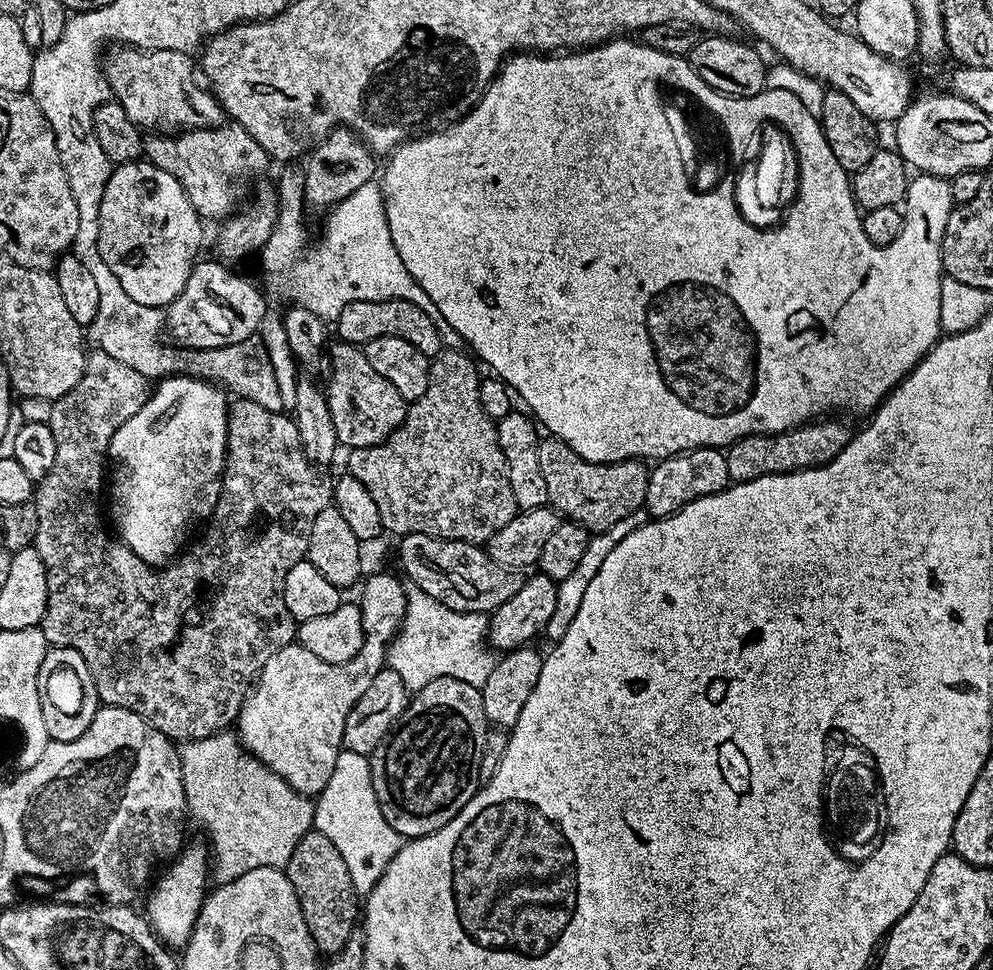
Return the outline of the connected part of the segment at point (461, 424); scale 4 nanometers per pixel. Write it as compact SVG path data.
M444 350L429 363L430 386L426 386L426 394L422 394L422 398L418 398L408 404L408 413L404 416L404 421L400 423L400 427L384 443L375 444L369 448L353 448L347 453L347 471L354 478L358 478L358 482L362 482L366 486L366 490L370 490L370 494L378 506L378 514L382 514L384 532L388 534L393 532L393 537L426 534L427 536L437 536L443 540L461 540L467 544L484 546L487 545L491 536L498 534L498 530L502 530L502 526L506 526L506 522L513 520L517 514L518 509L514 502L514 490L510 490L510 478L506 470L506 458L502 455L502 446L498 446L496 424L490 418L486 418L478 398L482 376L481 373L476 373L477 361L467 351L464 352L448 352L448 350Z

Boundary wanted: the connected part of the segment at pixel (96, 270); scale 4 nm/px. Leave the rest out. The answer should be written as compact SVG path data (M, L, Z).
M94 234L92 250L74 250L74 255L90 269L90 275L98 285L98 318L90 326L90 336L96 339L95 347L134 366L149 381L156 382L170 376L192 376L196 380L207 380L237 397L258 402L266 410L284 412L295 409L294 394L298 365L296 355L286 342L284 317L281 309L269 307L260 324L258 335L234 342L234 346L217 348L185 348L177 346L166 335L166 316L154 306L142 306L140 300L130 298L118 282L118 274L110 270L110 262L102 247L102 234Z

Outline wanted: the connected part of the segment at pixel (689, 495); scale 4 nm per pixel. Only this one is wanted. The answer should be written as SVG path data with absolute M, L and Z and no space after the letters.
M695 448L667 456L649 471L644 507L649 517L672 516L678 510L690 506L698 498L706 498L726 490L730 486L730 470L726 470L726 455L718 448Z

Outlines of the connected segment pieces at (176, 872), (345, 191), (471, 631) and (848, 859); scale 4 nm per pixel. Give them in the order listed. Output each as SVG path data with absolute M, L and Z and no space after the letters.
M189 843L180 855L163 869L164 877L160 881L157 879L147 893L147 896L149 895L148 912L146 911L148 923L165 945L176 950L183 949L193 932L196 931L196 919L210 888L209 849L203 843L201 843L202 845L191 844Z
M337 126L328 133L325 140L320 141L306 157L303 165L304 198L309 205L316 208L331 209L338 202L342 202L358 186L366 186L366 182L376 180L378 176L377 157L371 148L352 132L349 128Z
M405 587L402 619L395 636L392 637L392 643L388 645L387 667L392 668L394 674L398 674L398 678L402 678L402 682L412 694L420 692L422 686L430 686L434 678L458 678L458 682L466 682L479 689L486 682L486 678L490 678L490 670L494 670L497 661L487 641L488 622L489 617L483 612L450 610L442 606L438 598L430 598L430 594L426 594L421 588Z
M828 728L822 737L822 762L820 763L820 788L816 788L818 797L818 819L820 820L820 836L824 836L824 844L828 844L828 852L848 864L848 868L864 868L868 860L877 860L880 848L884 848L884 840L888 840L888 832L892 832L892 808L888 808L888 784L884 784L884 772L880 772L880 760L876 760L876 752L864 744L864 740L856 740L848 728Z

